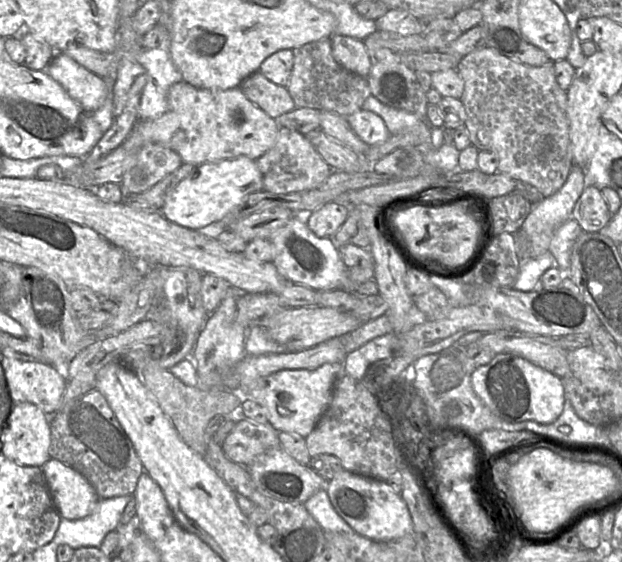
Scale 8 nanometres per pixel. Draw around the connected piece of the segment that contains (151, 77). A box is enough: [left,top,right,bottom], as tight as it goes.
[136,33,183,121]

